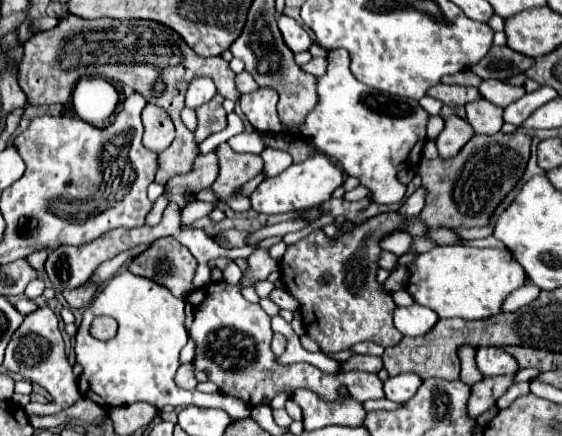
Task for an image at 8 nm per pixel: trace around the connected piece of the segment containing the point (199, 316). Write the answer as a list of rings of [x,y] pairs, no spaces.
[[[212,282],[194,290],[186,298],[186,330],[190,338],[196,340],[194,366],[198,382],[214,382],[224,394],[236,396],[250,406],[260,406],[280,392],[292,398],[292,394],[300,388],[320,394],[326,402],[336,402],[336,398],[342,398],[342,386],[346,386],[348,396],[358,402],[384,398],[382,382],[376,374],[324,374],[308,362],[280,364],[270,348],[270,316],[258,304],[246,302],[240,290],[228,282]]]

